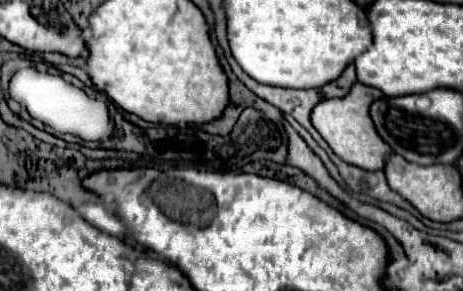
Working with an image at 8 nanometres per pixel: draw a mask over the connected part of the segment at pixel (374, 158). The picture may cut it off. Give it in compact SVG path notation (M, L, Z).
M355 83L345 97L323 99L311 111L313 127L327 141L327 145L333 149L333 153L339 159L343 159L345 163L361 167L365 171L383 169L383 161L391 153L389 145L385 145L381 141L381 137L377 135L373 121L369 117L369 105L373 103L373 99L379 99L379 97L383 97L383 93L379 93L379 89L367 87L363 83Z

